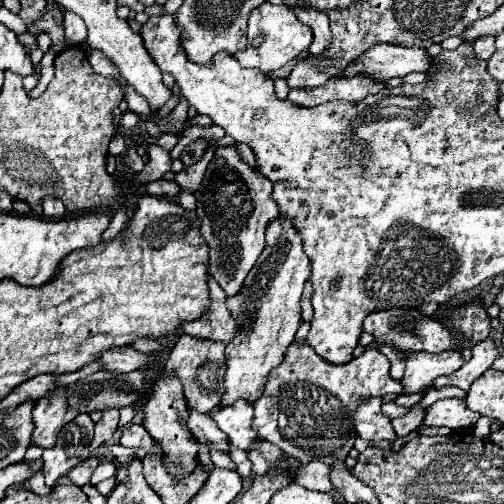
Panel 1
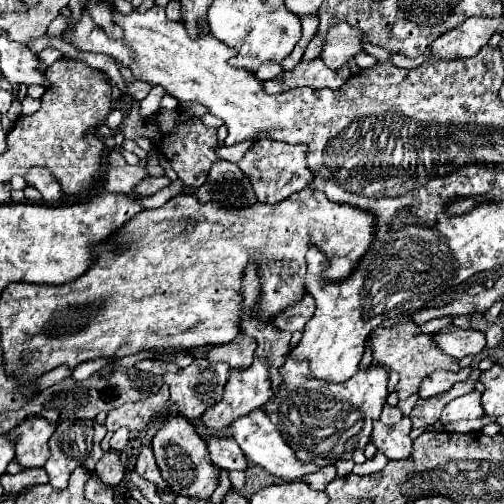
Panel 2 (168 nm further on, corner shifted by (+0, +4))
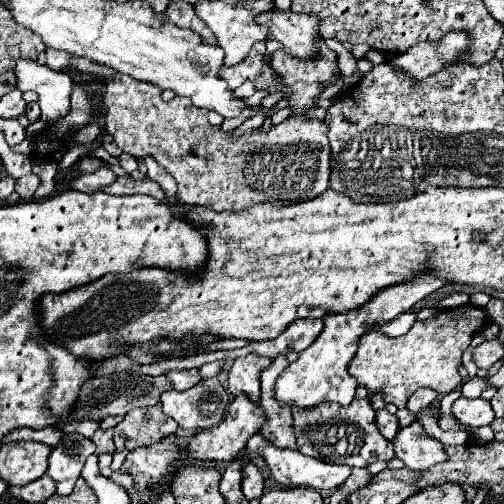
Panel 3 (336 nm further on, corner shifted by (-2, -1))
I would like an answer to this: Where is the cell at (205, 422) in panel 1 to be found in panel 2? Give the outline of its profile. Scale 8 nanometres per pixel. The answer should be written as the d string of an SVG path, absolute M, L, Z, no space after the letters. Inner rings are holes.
M213 435L207 439L207 449L211 453L211 461L221 469L245 469L247 459L233 437L229 435Z

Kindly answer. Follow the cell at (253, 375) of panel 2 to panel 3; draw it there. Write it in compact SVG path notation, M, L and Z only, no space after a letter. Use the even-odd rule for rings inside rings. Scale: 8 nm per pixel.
M237 396L231 406L229 406L229 414L227 418L217 426L217 428L211 428L209 432L201 432L197 436L191 438L189 446L187 446L187 454L189 458L193 460L199 460L199 462L207 462L207 460L217 460L217 462L231 462L239 456L239 452L245 448L247 440L259 432L261 424L265 422L265 416L263 412L259 410L257 404L249 402L247 396Z

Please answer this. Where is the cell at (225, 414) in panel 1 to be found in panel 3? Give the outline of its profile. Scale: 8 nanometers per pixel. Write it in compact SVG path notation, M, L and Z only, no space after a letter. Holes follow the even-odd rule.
M255 434L247 440L246 450L249 452L259 452L263 454L273 478L283 484L283 486L289 486L289 488L295 488L295 486L307 486L307 488L313 488L313 490L333 490L333 488L339 488L349 476L351 476L351 466L341 466L341 464L327 464L327 462L321 462L321 460L315 460L315 458L309 458L309 456L303 456L301 452L297 450L281 450L273 444L269 444L261 434Z

